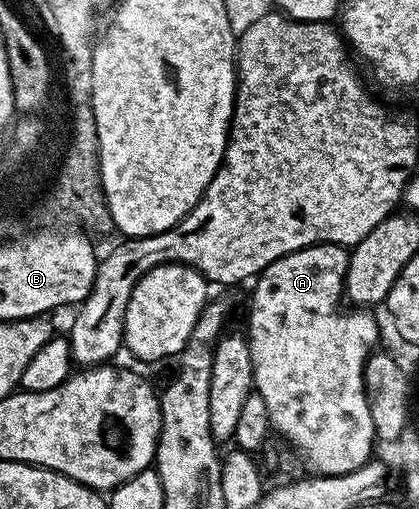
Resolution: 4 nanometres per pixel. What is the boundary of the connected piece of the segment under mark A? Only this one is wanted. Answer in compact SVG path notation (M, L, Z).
M308 246L299 252L291 252L279 260L275 260L256 279L257 287L253 290L253 307L249 310L249 351L253 361L253 384L255 393L263 396L263 404L267 404L269 424L274 431L277 430L286 443L293 442L295 449L301 453L305 461L306 471L317 476L332 476L335 474L351 474L354 470L360 470L365 462L374 457L373 442L378 441L375 421L372 420L371 408L369 407L370 394L365 386L365 364L371 354L374 353L381 337L381 329L377 326L372 313L365 308L348 308L341 310L343 295L345 293L345 273L348 271L350 251L343 246Z

